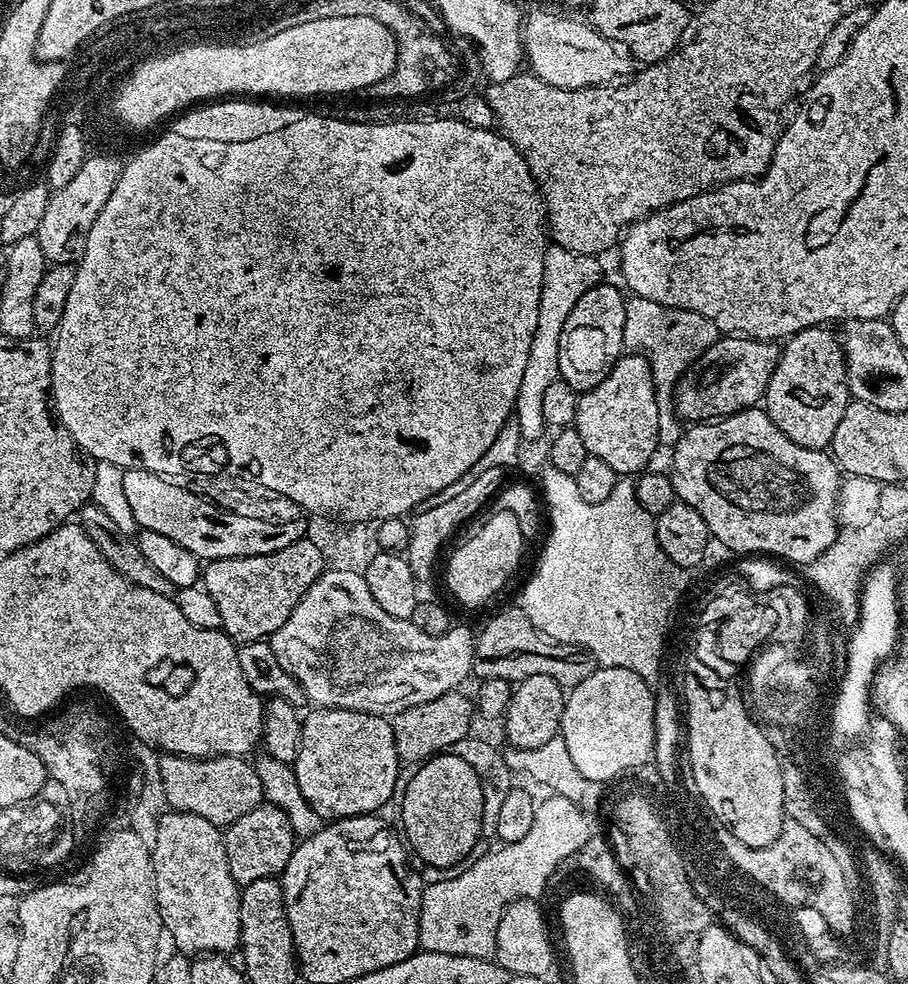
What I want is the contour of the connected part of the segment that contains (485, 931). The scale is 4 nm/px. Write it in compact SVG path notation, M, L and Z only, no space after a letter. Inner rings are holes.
M551 794L545 797L536 805L534 826L530 826L526 838L500 844L497 852L477 855L460 870L465 872L445 875L448 876L445 880L436 880L425 887L420 903L420 948L423 951L465 956L477 961L495 957L498 922L506 906L515 900L540 898L558 864L576 852L570 841L581 842L584 827L590 823L590 816L580 809L577 801Z

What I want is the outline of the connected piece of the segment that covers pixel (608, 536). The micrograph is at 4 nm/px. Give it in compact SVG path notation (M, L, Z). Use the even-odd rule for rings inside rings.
M550 466L545 467L545 472L540 476L540 484L542 504L546 509L546 536L548 532L548 541L545 542L544 549L540 552L540 561L537 562L532 577L525 582L524 589L520 592L518 607L526 614L526 618L530 618L533 626L544 636L549 636L551 640L557 640L560 644L577 644L579 648L585 648L590 654L594 654L597 665L606 668L634 670L634 674L638 674L638 678L642 678L647 684L655 685L661 679L661 674L656 671L656 661L665 617L668 617L668 611L673 601L682 600L685 595L684 587L688 584L689 573L678 567L677 564L670 563L662 550L662 546L658 546L655 519L638 502L636 486L631 479L617 479L614 494L610 498L606 498L606 502L598 502L597 504L585 502L582 499L582 494L578 494L578 482L575 476L562 474L562 470L554 470Z

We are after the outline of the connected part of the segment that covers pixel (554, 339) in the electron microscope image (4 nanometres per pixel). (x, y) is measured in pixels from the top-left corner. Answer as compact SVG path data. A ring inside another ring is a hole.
M545 247L542 266L542 288L538 298L538 320L534 326L534 338L530 338L530 355L526 357L526 370L522 373L522 386L518 386L518 398L514 409L514 419L521 427L522 439L545 439L546 425L542 418L542 397L550 382L560 379L558 370L558 338L562 338L562 326L574 310L574 302L586 294L588 288L601 283L601 261L595 256L574 254L565 248Z

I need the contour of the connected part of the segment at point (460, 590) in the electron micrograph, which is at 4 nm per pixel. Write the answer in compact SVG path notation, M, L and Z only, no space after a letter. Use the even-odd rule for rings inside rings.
M499 510L493 513L493 516L485 515L479 521L480 529L473 536L466 537L449 554L448 565L444 568L444 580L448 583L449 594L468 608L476 608L494 599L507 586L508 579L519 570L520 559L524 556L526 541L514 514Z

